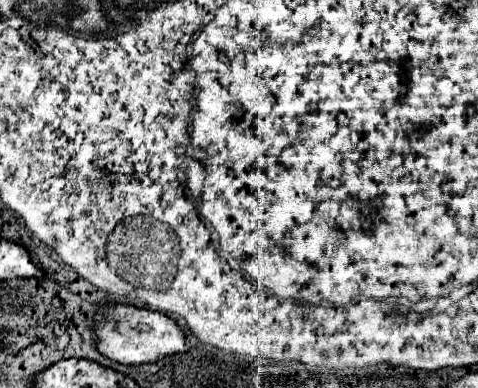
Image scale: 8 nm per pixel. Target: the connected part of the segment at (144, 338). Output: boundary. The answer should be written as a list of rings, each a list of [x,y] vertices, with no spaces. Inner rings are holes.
[[[114,304],[112,308],[104,308],[104,310],[100,308],[94,316],[94,322],[98,334],[98,350],[108,358],[118,360],[120,364],[138,366],[146,362],[158,362],[166,356],[182,354],[188,350],[186,332],[176,324],[176,320],[160,312]]]

